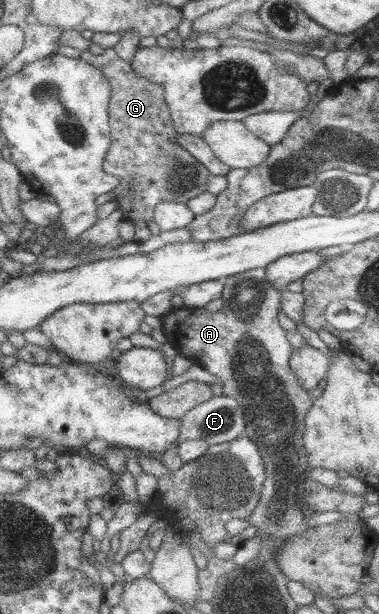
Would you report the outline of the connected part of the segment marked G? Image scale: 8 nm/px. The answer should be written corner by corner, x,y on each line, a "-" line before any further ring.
82,51
80,60
88,62
105,73
110,83
109,126
112,143
106,151
102,168
110,176
120,179
110,192
116,209
122,210
120,220
128,220
136,228
136,222
154,218
154,209
162,201
187,203
207,191
208,169
190,155
178,142
178,134
172,128
169,111
163,99
160,85
138,76
125,60
110,58
104,54
95,56

